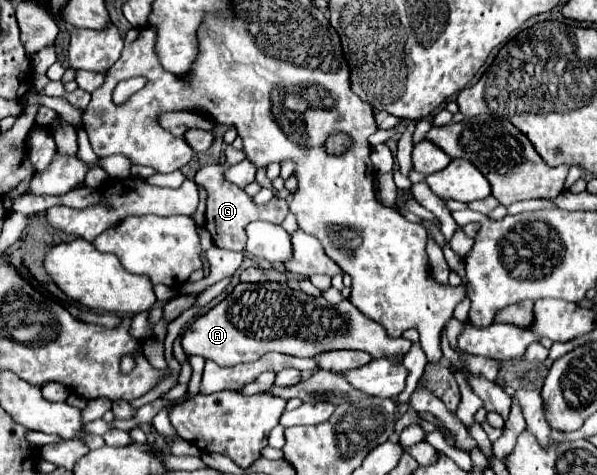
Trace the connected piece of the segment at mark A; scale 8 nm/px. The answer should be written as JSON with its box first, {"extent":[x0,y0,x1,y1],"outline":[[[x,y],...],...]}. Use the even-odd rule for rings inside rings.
{"extent":[183,281,411,367],"outline":[[[265,281],[239,283],[227,299],[193,321],[183,333],[183,349],[185,353],[211,359],[221,367],[231,367],[257,361],[271,351],[295,357],[315,357],[335,349],[359,349],[375,359],[399,357],[411,349],[411,341],[389,337],[379,323],[367,319],[349,299],[337,303],[335,309],[323,297],[313,297],[301,289],[293,291],[287,285]]]}

